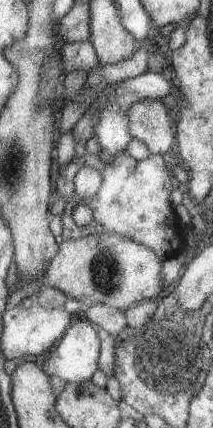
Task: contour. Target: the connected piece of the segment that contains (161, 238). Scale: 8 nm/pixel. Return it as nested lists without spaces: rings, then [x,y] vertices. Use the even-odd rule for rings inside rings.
[[[86,152],[84,156],[75,158],[71,163],[62,167],[61,177],[57,181],[57,195],[66,198],[66,206],[63,212],[64,240],[78,240],[111,232],[122,235],[124,238],[132,239],[145,247],[153,248],[165,259],[177,253],[183,243],[173,243],[175,239],[181,241],[183,233],[183,221],[177,215],[177,208],[171,204],[171,194],[177,187],[169,160],[159,154],[151,154],[137,160],[131,157],[128,152],[119,154],[109,165],[101,161],[99,154]],[[89,165],[101,173],[102,183],[99,191],[90,198],[81,198],[75,193],[75,175]],[[84,204],[93,211],[93,219],[85,227],[81,228],[73,221],[73,211],[77,205]]]

